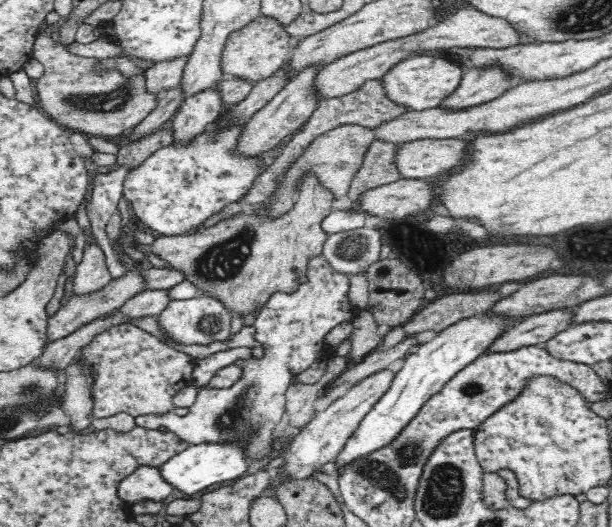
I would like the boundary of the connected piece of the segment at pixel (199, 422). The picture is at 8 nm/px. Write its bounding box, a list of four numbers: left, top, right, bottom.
[135,254,357,461]

